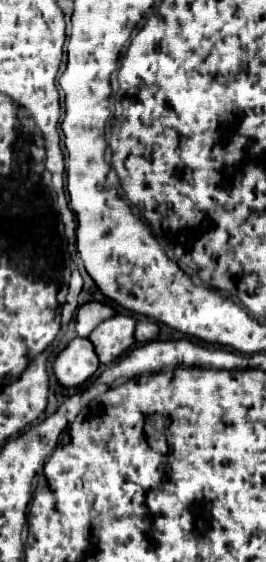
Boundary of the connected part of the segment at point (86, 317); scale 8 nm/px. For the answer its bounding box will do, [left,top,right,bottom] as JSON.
[75,301,115,337]

